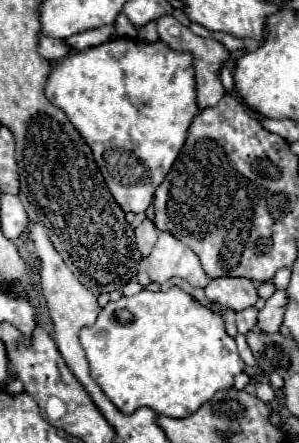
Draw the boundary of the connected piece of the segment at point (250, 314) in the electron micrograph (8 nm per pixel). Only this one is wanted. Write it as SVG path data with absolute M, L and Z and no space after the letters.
M248 307L248 309L244 309L244 311L238 311L236 313L236 327L238 327L238 333L248 333L250 329L254 329L254 325L256 325L256 315L258 315L258 311L254 309L254 307Z

